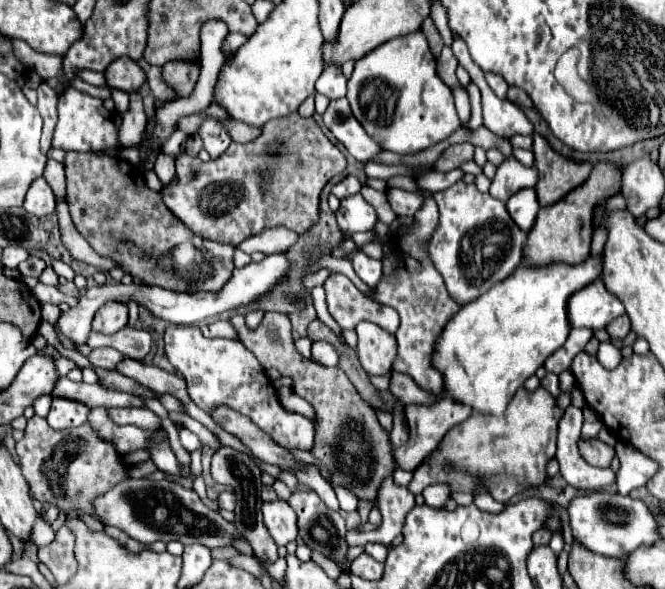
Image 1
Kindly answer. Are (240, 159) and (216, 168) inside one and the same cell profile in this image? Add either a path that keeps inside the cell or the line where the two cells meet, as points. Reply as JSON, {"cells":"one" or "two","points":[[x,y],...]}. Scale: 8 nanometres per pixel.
{"cells":"one","points":[[227,175]]}

